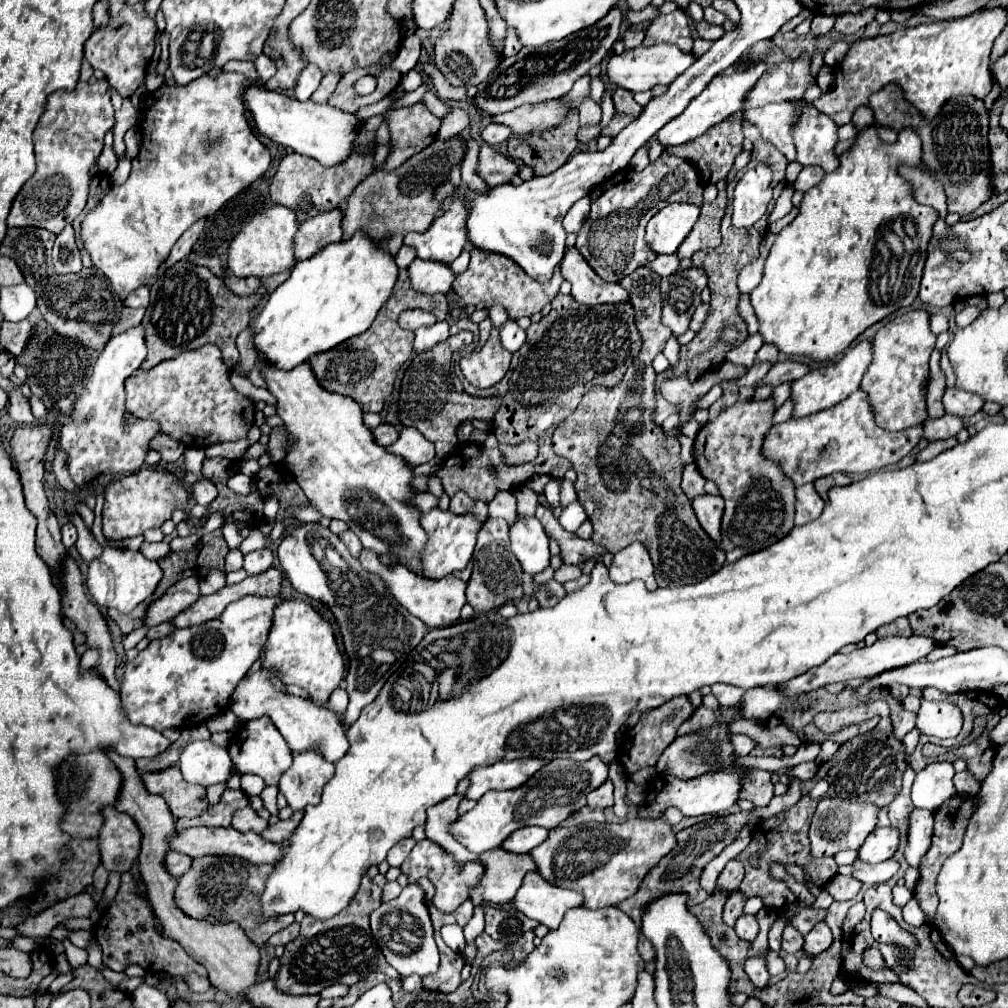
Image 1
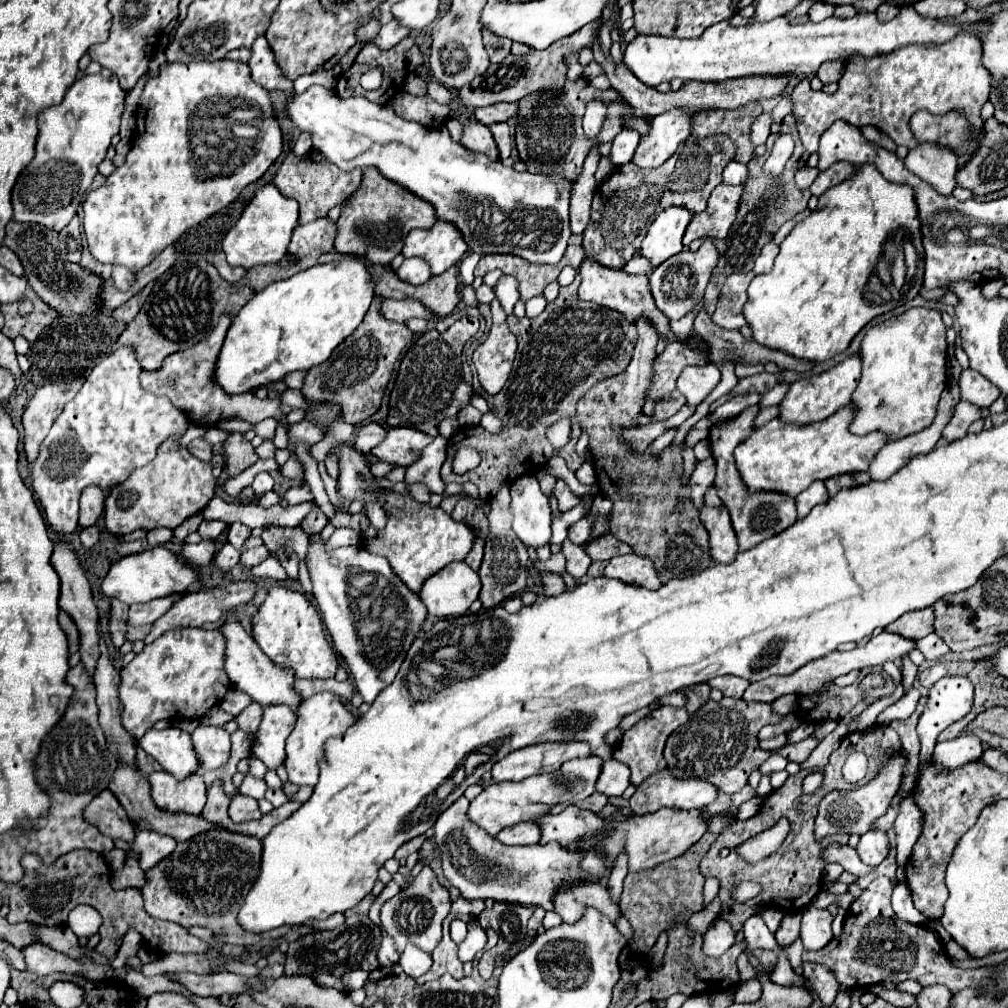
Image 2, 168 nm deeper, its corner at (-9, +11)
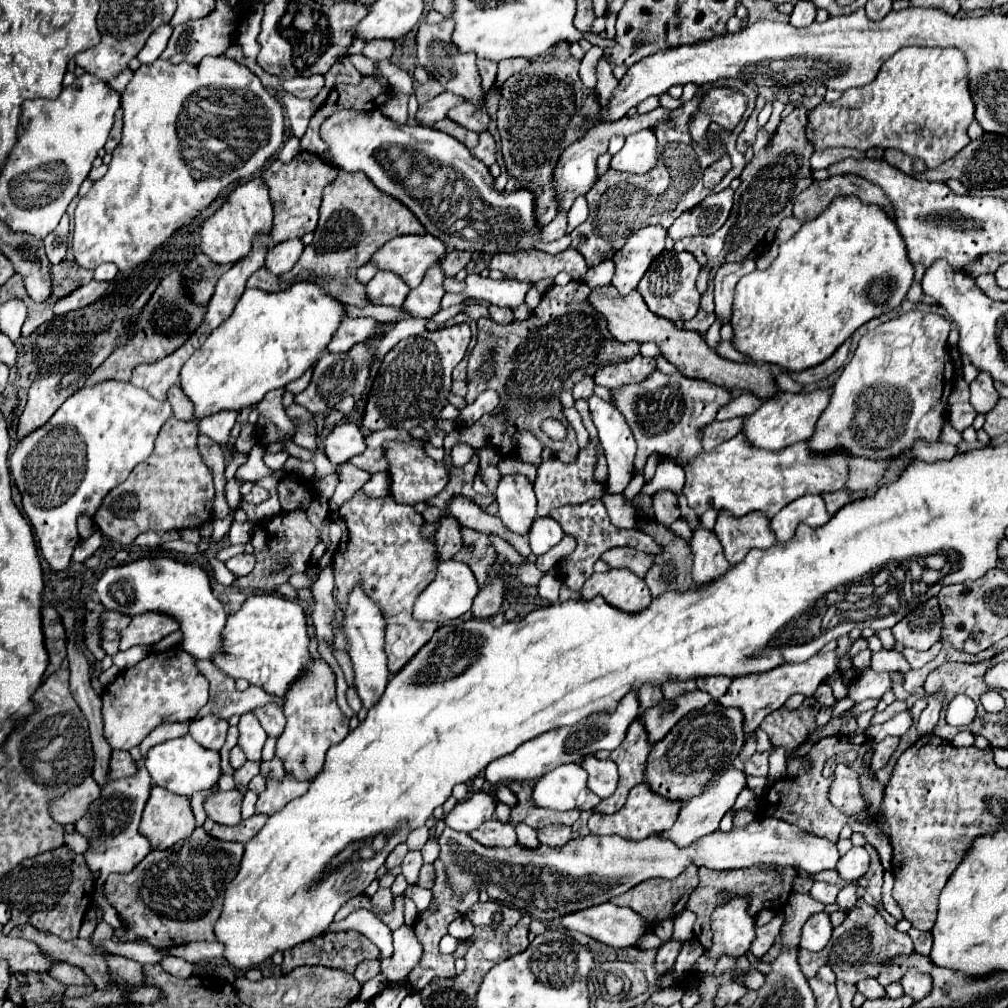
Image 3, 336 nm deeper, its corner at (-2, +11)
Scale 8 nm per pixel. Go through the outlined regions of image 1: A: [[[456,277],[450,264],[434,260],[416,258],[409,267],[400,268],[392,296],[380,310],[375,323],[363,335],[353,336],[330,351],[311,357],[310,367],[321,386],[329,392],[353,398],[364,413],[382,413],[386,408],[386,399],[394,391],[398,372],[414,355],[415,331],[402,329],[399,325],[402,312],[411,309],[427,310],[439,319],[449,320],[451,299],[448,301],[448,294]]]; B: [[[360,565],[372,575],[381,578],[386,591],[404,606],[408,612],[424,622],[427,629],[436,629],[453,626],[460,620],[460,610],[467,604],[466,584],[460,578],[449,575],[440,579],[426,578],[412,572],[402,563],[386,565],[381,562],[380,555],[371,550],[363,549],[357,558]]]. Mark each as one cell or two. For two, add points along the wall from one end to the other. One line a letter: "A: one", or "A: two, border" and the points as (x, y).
A: two, border (408, 267), (409, 279), (413, 287), (423, 293), (440, 292), (447, 295)
B: one

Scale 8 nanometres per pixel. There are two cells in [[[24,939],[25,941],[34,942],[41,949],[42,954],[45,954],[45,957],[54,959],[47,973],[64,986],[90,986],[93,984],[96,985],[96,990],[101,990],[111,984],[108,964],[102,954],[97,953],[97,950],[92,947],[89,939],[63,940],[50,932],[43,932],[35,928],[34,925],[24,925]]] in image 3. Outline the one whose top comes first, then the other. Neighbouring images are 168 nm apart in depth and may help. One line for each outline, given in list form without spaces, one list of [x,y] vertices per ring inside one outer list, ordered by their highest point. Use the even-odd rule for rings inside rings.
[[[24,925],[24,939],[34,942],[45,957],[84,969],[92,984],[96,985],[96,990],[105,989],[111,984],[108,964],[102,954],[92,947],[89,939],[63,940],[50,932],[35,928],[34,925]]]
[[[54,961],[47,973],[49,973],[50,977],[64,984],[64,986],[92,985],[92,981],[88,975],[86,975],[84,969],[81,969],[81,967],[75,967],[70,963],[63,963],[63,961]]]

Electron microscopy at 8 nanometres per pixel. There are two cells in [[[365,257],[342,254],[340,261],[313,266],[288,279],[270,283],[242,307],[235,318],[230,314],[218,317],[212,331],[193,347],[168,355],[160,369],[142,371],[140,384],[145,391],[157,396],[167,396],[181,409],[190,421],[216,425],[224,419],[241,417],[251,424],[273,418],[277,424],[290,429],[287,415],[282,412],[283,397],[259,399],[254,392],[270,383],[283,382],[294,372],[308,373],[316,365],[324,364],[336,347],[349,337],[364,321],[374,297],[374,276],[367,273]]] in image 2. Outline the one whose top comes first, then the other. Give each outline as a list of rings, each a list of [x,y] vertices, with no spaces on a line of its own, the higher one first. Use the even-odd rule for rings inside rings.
[[[342,254],[340,261],[313,266],[288,279],[270,283],[259,291],[232,318],[224,342],[214,362],[214,384],[226,396],[256,392],[270,383],[283,382],[285,376],[294,372],[308,373],[316,365],[324,364],[336,347],[349,337],[364,321],[374,297],[374,276],[367,273],[365,257]]]
[[[230,314],[218,317],[217,325],[214,325],[212,331],[199,343],[189,349],[168,355],[163,360],[160,369],[142,371],[140,373],[141,387],[154,395],[167,396],[173,405],[181,409],[186,417],[195,423],[214,426],[224,419],[241,417],[251,424],[256,424],[273,418],[286,430],[290,429],[287,415],[282,412],[283,397],[259,399],[255,397],[254,392],[240,393],[240,396],[226,396],[226,393],[222,392],[217,384],[214,384],[214,362],[216,362],[231,322],[232,316]]]

